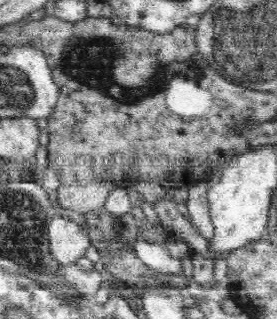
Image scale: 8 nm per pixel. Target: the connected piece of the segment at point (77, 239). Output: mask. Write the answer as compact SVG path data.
M58 213L49 225L48 233L50 254L63 266L76 263L92 247L87 224L68 221Z

